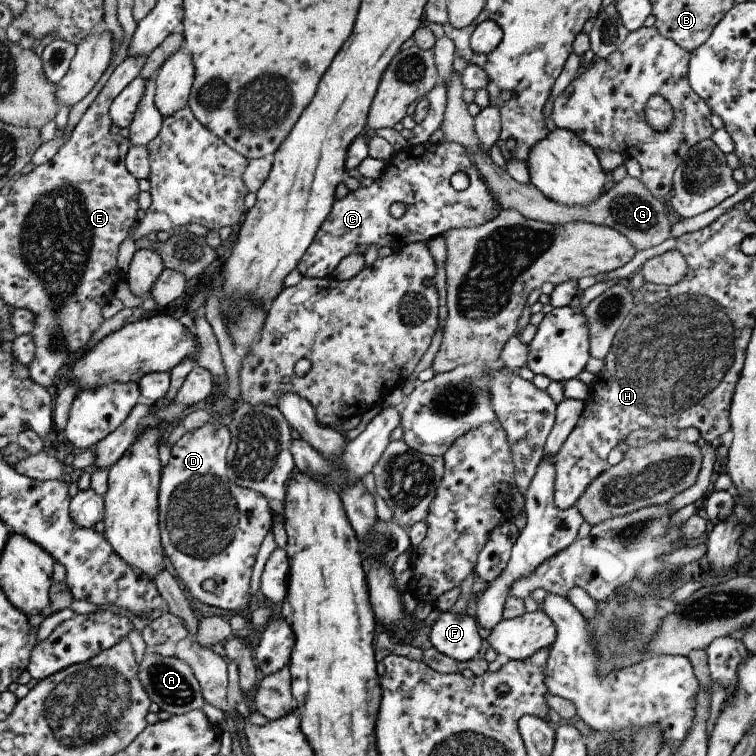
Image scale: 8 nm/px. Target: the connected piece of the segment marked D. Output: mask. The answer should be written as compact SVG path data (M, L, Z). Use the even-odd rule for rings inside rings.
M205 424L194 432L187 432L180 438L176 443L173 444L171 449L171 456L168 464L162 467L161 470L161 481L159 482L159 527L162 535L162 546L165 552L165 556L168 560L168 565L182 584L183 588L186 588L190 595L196 600L200 600L208 606L216 606L216 608L222 608L222 610L228 610L228 612L242 612L245 608L251 609L253 607L252 597L250 597L250 577L252 576L252 566L256 560L256 554L260 550L260 544L266 534L271 532L271 526L273 523L273 514L268 502L268 499L255 490L240 487L228 476L227 473L227 450L231 443L230 431L224 427L219 426L218 430L214 428L213 424ZM204 580L215 580L218 583L218 589L214 593L209 593L202 589L202 582Z

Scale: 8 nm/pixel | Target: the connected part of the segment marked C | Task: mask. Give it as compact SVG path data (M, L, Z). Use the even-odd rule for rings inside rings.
M428 140L419 145L408 145L388 160L380 178L371 180L370 183L349 191L346 196L334 201L328 218L320 225L312 244L300 259L298 266L300 274L309 279L323 279L332 276L340 260L348 254L355 252L363 255L368 244L376 244L378 248L388 244L394 252L397 252L407 244L416 241L428 242L450 229L477 227L494 220L502 208L494 194L487 191L487 184L478 173L479 170L472 164L467 150L461 144L446 140L432 143ZM459 170L465 172L470 180L468 188L463 191L456 191L450 183L452 174L456 174ZM394 202L404 202L406 205L406 212L400 219L390 215L390 206Z

